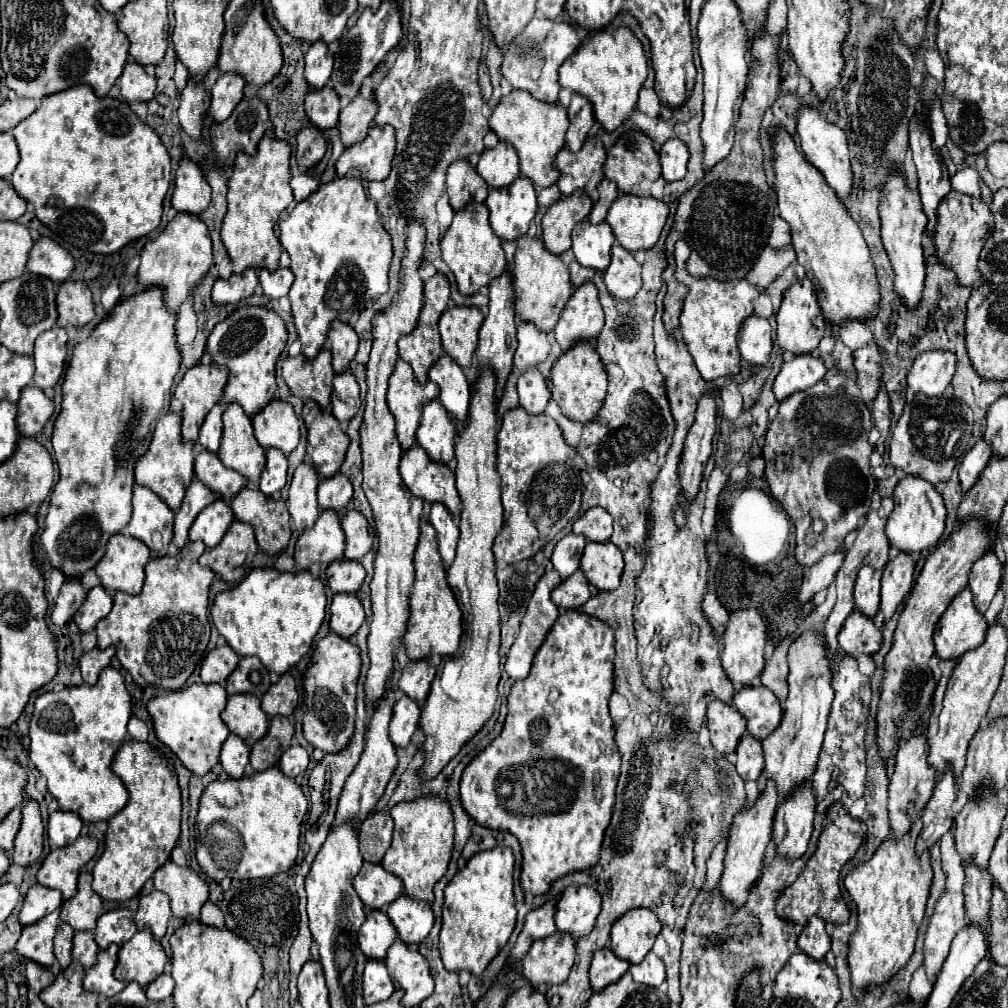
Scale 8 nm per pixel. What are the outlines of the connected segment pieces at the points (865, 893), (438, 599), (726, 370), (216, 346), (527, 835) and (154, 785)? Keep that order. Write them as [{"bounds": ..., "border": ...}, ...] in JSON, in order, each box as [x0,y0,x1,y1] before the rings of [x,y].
[{"bounds":[845,801,933,995],"border":[[[913,801],[907,805],[907,813],[911,817],[909,833],[905,833],[899,841],[889,835],[869,861],[851,867],[845,877],[845,887],[859,911],[859,927],[849,941],[849,967],[855,995],[869,983],[889,981],[901,967],[905,967],[915,949],[917,931],[925,917],[925,905],[933,879],[931,855],[929,851],[921,855],[915,853],[915,839],[923,823]]]},{"bounds":[403,519,463,659],"border":[[[423,519],[421,523],[419,545],[415,551],[415,573],[415,587],[409,599],[411,617],[407,623],[407,633],[403,637],[407,655],[409,659],[425,659],[431,655],[449,657],[459,649],[463,621],[455,593],[449,589],[449,583],[445,579],[445,565],[437,549],[437,533],[427,519]]]},{"bounds":[675,241,759,381],"border":[[[685,241],[675,245],[675,259],[677,271],[675,277],[681,281],[689,291],[683,301],[681,313],[681,335],[689,347],[689,353],[695,359],[695,365],[705,381],[713,381],[723,375],[737,375],[741,369],[741,355],[737,353],[737,333],[745,317],[753,313],[753,301],[759,297],[759,291],[747,283],[747,279],[739,281],[717,281],[713,277],[693,279],[685,263],[689,259],[689,247]]]},{"bounds":[207,307,287,415],"border":[[[241,307],[225,321],[217,323],[207,341],[207,353],[211,361],[229,371],[225,385],[225,403],[239,403],[247,415],[263,409],[277,393],[275,363],[285,349],[287,329],[281,317],[267,307]]]},{"bounds":[461,569,621,895],"border":[[[553,569],[539,579],[521,623],[521,631],[505,663],[505,671],[515,679],[507,699],[509,713],[505,727],[501,735],[465,767],[461,777],[461,803],[469,817],[483,827],[509,831],[519,839],[523,849],[521,887],[531,895],[545,895],[557,879],[575,873],[577,869],[597,865],[601,841],[613,811],[621,767],[621,755],[613,741],[615,727],[607,709],[607,701],[613,693],[613,629],[603,621],[597,621],[597,617],[589,617],[575,609],[559,615],[557,605],[551,601],[551,591],[559,583],[561,577]]]},{"bounds":[93,741,181,901],"border":[[[125,741],[115,753],[111,769],[125,783],[129,803],[109,819],[105,851],[93,869],[93,889],[107,901],[127,901],[135,897],[145,881],[169,861],[171,849],[179,839],[181,791],[177,775],[149,743]]]}]

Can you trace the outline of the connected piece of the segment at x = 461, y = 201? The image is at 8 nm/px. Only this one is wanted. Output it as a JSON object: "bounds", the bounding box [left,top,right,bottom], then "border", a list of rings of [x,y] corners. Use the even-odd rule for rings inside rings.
{"bounds":[447,161,489,211],"border":[[[457,161],[447,169],[447,195],[451,207],[457,211],[465,207],[469,201],[485,201],[489,193],[489,185],[477,173],[477,169],[467,161]]]}

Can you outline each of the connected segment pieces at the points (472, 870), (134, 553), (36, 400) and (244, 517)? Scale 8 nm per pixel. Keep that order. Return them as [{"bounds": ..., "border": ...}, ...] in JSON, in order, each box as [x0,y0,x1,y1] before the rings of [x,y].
[{"bounds":[439,847,515,975],"border":[[[509,847],[475,853],[463,871],[459,871],[445,887],[443,927],[439,935],[439,953],[445,969],[467,969],[481,975],[499,949],[509,941],[515,929],[515,895],[513,895],[515,857]]]},{"bounds":[95,533,151,595],"border":[[[117,533],[109,537],[107,551],[97,563],[95,573],[109,593],[125,591],[129,595],[137,595],[141,593],[145,577],[143,569],[149,559],[151,551],[143,541]]]},{"bounds":[17,385,53,437],"border":[[[27,385],[21,391],[21,399],[17,403],[17,429],[21,429],[21,435],[35,437],[41,433],[51,415],[53,401],[35,385]]]},{"bounds":[231,487,291,555],"border":[[[245,487],[231,501],[231,509],[237,521],[253,525],[257,545],[267,555],[277,555],[289,543],[291,523],[287,503],[283,499]]]}]

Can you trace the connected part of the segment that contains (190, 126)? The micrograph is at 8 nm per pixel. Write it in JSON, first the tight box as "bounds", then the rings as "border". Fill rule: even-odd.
{"bounds":[177,77,209,139],"border":[[[189,77],[185,89],[179,93],[179,99],[181,99],[181,103],[177,109],[177,117],[179,117],[183,131],[187,135],[191,135],[193,139],[201,137],[203,115],[209,107],[209,93],[205,91],[203,83],[197,83]]]}

